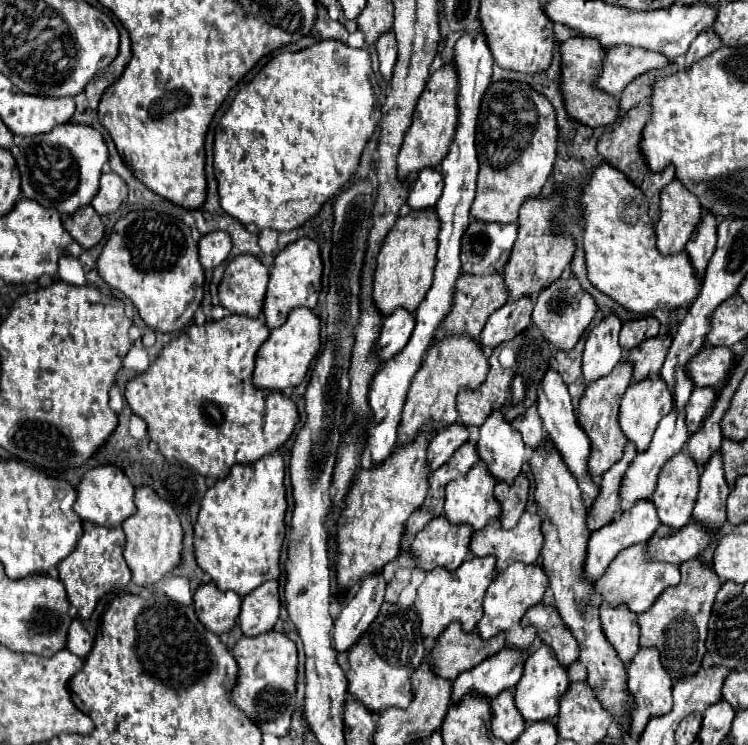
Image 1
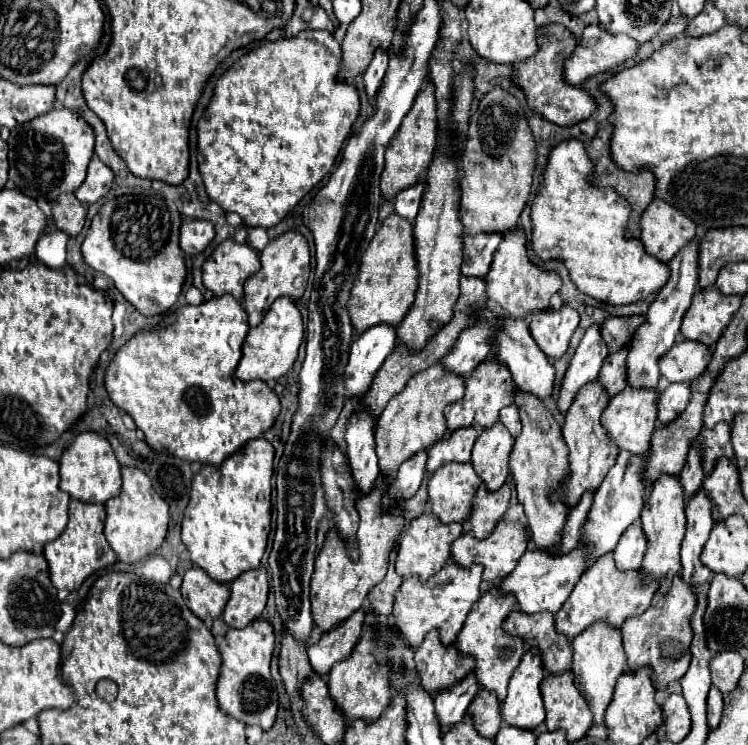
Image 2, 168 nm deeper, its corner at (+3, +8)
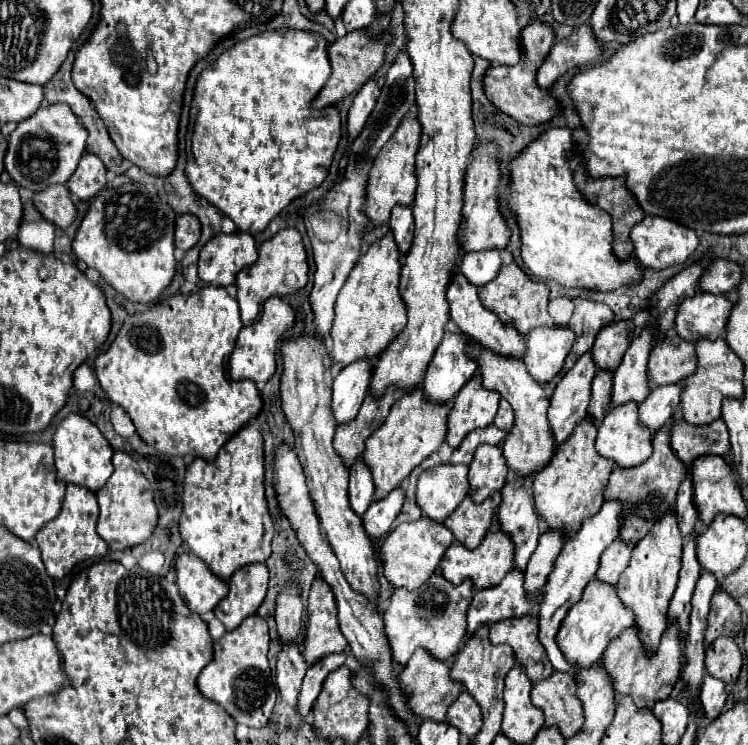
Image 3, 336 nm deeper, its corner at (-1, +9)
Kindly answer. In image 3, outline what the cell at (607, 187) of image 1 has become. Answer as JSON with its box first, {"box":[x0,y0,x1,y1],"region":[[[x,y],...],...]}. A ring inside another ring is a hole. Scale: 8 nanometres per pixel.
{"box":[510,128,644,292],"region":[[[550,128],[536,142],[532,142],[512,164],[512,194],[510,194],[510,210],[518,216],[520,238],[522,238],[522,258],[532,274],[554,280],[564,288],[582,288],[582,290],[598,290],[598,292],[614,292],[620,286],[640,284],[644,278],[644,270],[636,258],[620,260],[612,250],[612,216],[598,208],[598,204],[590,204],[582,192],[574,186],[574,176],[570,170],[574,138],[570,128]]]}

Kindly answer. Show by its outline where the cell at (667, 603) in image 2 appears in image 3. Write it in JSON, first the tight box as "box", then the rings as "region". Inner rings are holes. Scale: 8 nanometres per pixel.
{"box":[602,622,684,708],"region":[[[676,622],[668,624],[668,628],[662,634],[662,642],[658,646],[658,652],[648,654],[644,650],[644,644],[640,640],[640,628],[638,626],[630,626],[626,628],[620,636],[616,636],[610,646],[606,648],[602,662],[606,666],[606,670],[610,672],[610,676],[614,678],[614,688],[620,696],[630,694],[634,698],[634,702],[638,704],[638,708],[644,706],[652,706],[658,700],[664,700],[672,694],[678,676],[680,676],[680,668],[682,668],[682,660],[684,660],[684,652],[682,652],[682,636],[680,636],[680,626]]]}

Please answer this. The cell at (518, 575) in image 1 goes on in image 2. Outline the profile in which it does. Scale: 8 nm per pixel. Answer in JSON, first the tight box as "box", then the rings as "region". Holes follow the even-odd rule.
{"box":[456,585,524,701],"region":[[[494,585],[490,593],[482,595],[476,603],[474,609],[470,611],[470,617],[466,617],[466,623],[462,627],[462,631],[458,633],[456,639],[456,649],[460,655],[470,655],[476,659],[474,665],[474,673],[476,673],[476,681],[480,689],[492,691],[496,693],[498,701],[502,701],[506,697],[506,685],[514,673],[514,669],[518,667],[522,655],[524,655],[524,643],[518,637],[510,637],[502,631],[502,621],[508,617],[508,613],[514,609],[516,601],[510,595],[500,595],[498,587]]]}

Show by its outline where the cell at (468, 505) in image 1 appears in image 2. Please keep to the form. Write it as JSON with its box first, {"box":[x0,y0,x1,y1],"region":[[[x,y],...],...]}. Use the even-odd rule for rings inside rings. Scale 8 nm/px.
{"box":[428,463,480,523],"region":[[[446,463],[428,481],[428,501],[432,513],[444,523],[462,523],[470,513],[470,501],[480,485],[480,477],[470,463]]]}

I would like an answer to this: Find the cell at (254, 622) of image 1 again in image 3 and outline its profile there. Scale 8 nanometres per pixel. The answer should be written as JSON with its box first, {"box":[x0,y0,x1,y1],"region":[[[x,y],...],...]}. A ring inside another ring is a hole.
{"box":[214,564,268,630],"region":[[[246,564],[230,578],[228,596],[214,608],[214,616],[234,630],[244,618],[256,614],[268,592],[268,568],[266,564]]]}

